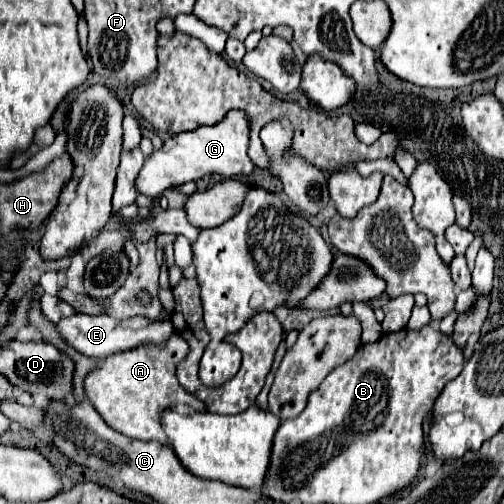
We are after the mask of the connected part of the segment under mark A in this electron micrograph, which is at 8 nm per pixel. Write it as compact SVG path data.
M171 335L167 345L139 345L135 349L113 353L85 377L85 393L111 429L131 439L157 439L167 443L159 423L159 413L163 409L175 403L185 403L197 411L205 411L203 401L191 397L175 377L175 365L187 355L187 351L185 339L181 335Z

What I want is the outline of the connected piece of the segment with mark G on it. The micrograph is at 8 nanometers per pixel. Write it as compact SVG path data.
M231 111L221 123L213 127L199 127L189 133L179 133L169 137L161 149L153 151L143 169L135 179L137 193L145 197L159 197L165 189L183 185L187 181L199 181L203 175L217 173L223 177L247 177L255 169L247 157L249 147L249 121L243 111Z

